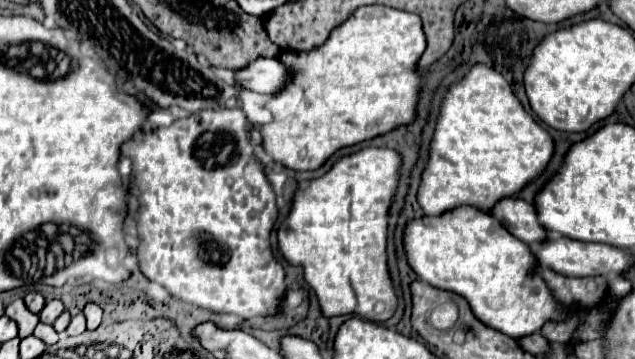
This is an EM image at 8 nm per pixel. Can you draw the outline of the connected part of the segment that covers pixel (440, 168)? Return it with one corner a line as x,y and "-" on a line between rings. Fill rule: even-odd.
475,65
463,81
449,89
441,105
441,115
431,143
431,157
425,167
423,183
417,195
419,205
425,211
425,215
431,217
445,215
461,205
471,205
485,213
491,213
501,199
519,193
527,183
543,175
549,161
553,159
553,153
553,137
525,111
507,79
495,69

